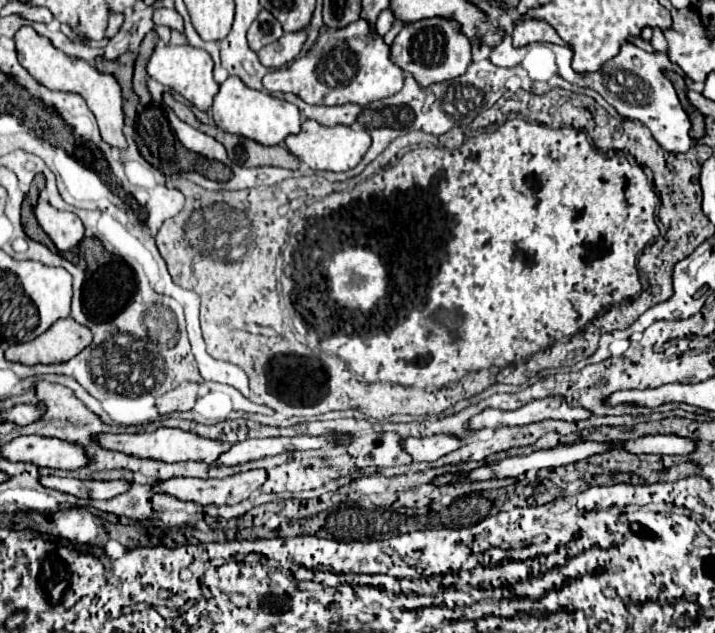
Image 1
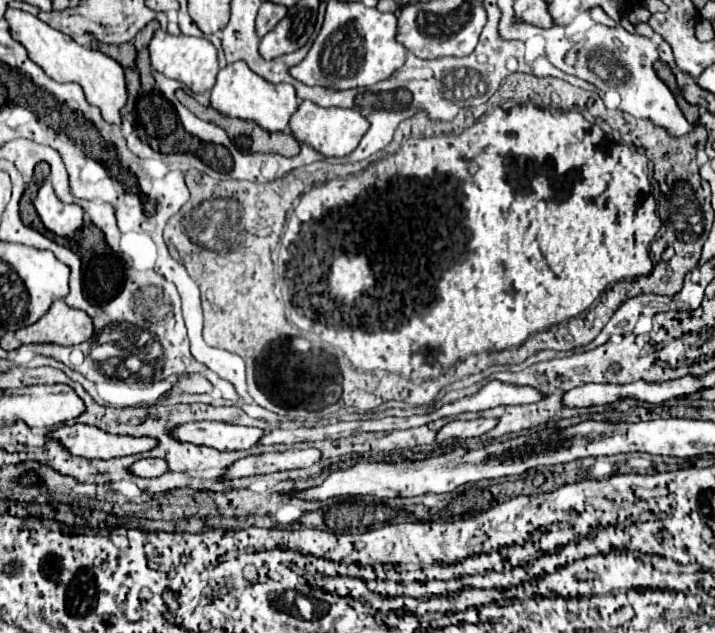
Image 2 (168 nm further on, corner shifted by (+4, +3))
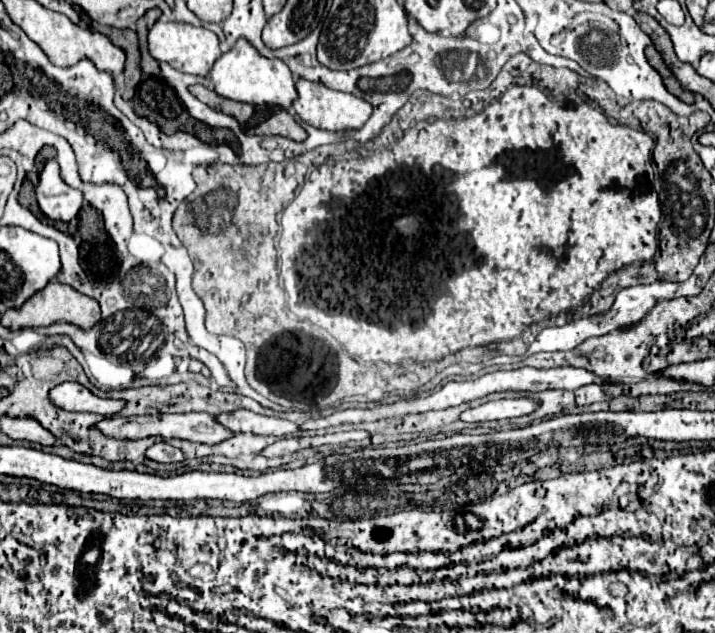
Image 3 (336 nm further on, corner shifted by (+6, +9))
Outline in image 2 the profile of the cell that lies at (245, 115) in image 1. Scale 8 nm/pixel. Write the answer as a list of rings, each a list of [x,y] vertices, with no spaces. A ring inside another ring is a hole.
[[[233,62],[219,70],[217,82],[211,90],[211,106],[223,116],[255,122],[265,132],[283,132],[291,116],[297,112],[299,100],[295,96],[293,86],[269,84],[267,80],[261,80],[261,76],[251,72],[245,62]]]

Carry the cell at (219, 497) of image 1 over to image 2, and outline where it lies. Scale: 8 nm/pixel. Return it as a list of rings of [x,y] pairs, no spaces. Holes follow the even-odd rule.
[[[315,448],[307,450],[287,450],[287,452],[275,452],[275,454],[257,454],[247,456],[243,460],[233,462],[221,480],[237,480],[243,476],[259,476],[259,474],[271,474],[281,470],[293,470],[293,468],[307,468],[319,460],[321,452]]]

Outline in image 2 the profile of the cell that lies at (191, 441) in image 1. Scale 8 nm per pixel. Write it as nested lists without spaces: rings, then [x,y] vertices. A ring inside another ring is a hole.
[[[191,422],[171,430],[171,436],[177,442],[189,442],[195,446],[209,446],[221,452],[233,452],[255,446],[255,442],[263,436],[263,430],[225,422]]]

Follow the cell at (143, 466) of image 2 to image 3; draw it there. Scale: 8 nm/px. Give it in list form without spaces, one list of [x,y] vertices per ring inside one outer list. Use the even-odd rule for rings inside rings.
[[[157,442],[147,450],[147,458],[155,460],[155,462],[181,462],[181,460],[185,460],[185,454],[167,442]]]

